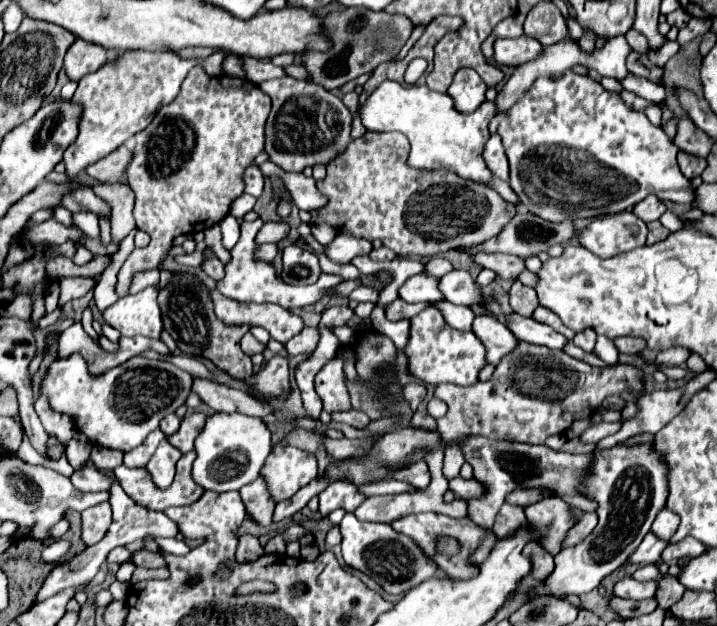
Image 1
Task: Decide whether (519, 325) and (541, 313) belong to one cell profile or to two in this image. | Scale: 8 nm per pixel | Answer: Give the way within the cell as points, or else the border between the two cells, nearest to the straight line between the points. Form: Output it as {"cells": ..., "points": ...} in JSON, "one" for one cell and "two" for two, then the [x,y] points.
{"cells":"two","points":[[532,317],[534,318],[534,320],[540,321],[542,324],[548,324],[548,326],[555,328],[556,332],[563,334],[567,339]]}

